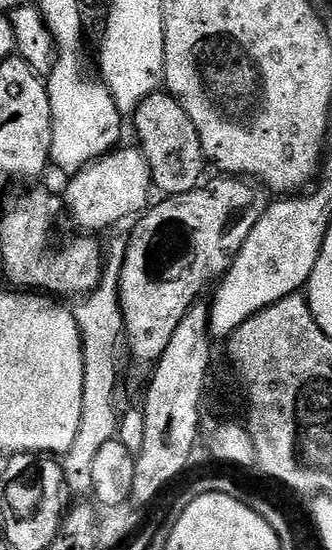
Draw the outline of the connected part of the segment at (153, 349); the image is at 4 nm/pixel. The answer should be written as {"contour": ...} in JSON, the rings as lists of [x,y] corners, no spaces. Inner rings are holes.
{"contour":[[[217,177],[221,179],[213,180],[209,185],[197,188],[194,191],[188,191],[187,194],[166,196],[162,198],[157,205],[152,204],[135,222],[136,225],[131,231],[125,255],[122,254],[121,273],[118,279],[118,295],[121,301],[121,312],[125,315],[125,331],[126,346],[131,349],[132,355],[141,363],[154,364],[161,359],[163,352],[167,349],[168,342],[171,341],[172,334],[179,327],[179,323],[183,321],[183,317],[187,315],[187,311],[191,305],[198,302],[200,295],[209,285],[218,280],[222,275],[229,271],[229,267],[233,264],[234,257],[238,255],[239,249],[242,248],[244,241],[247,239],[251,230],[258,224],[259,217],[263,215],[269,204],[268,192],[254,182],[245,180],[241,177]]]}

